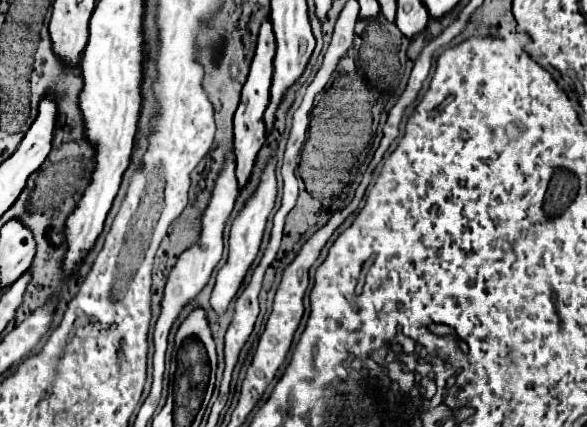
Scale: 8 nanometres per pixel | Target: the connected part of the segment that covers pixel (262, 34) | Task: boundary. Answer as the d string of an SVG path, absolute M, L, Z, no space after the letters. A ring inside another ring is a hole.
M269 16L263 20L263 26L259 28L259 36L257 36L257 46L255 46L255 54L251 60L251 70L247 76L247 82L241 90L241 102L239 108L235 112L233 124L235 124L235 156L237 156L237 180L241 186L247 184L249 176L251 176L251 168L255 162L255 156L259 152L259 148L265 142L265 122L263 122L263 112L269 104L269 88L271 88L271 78L273 78L273 56L275 56L275 36L273 36L273 28L269 22Z

